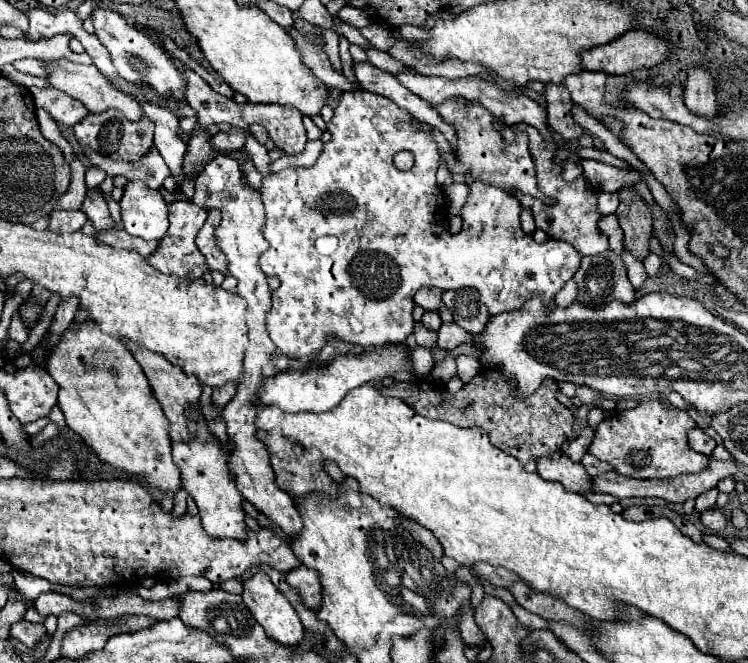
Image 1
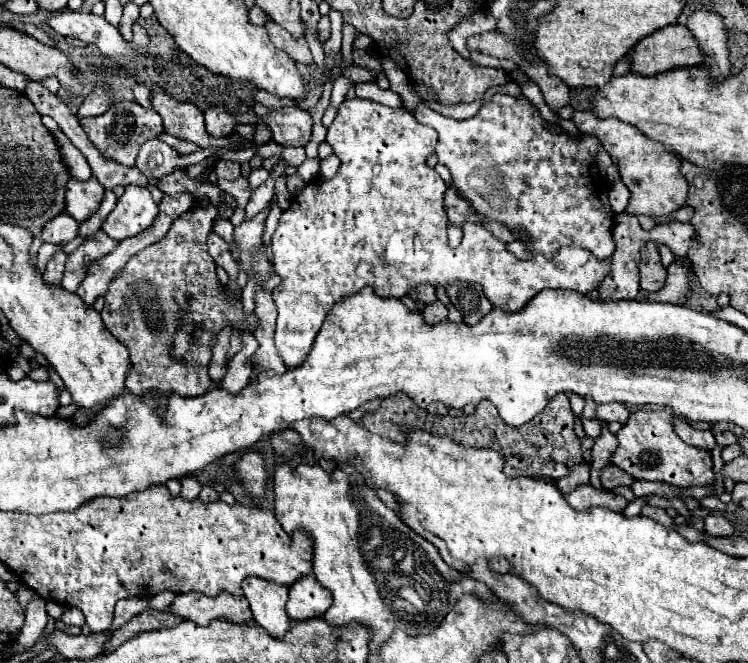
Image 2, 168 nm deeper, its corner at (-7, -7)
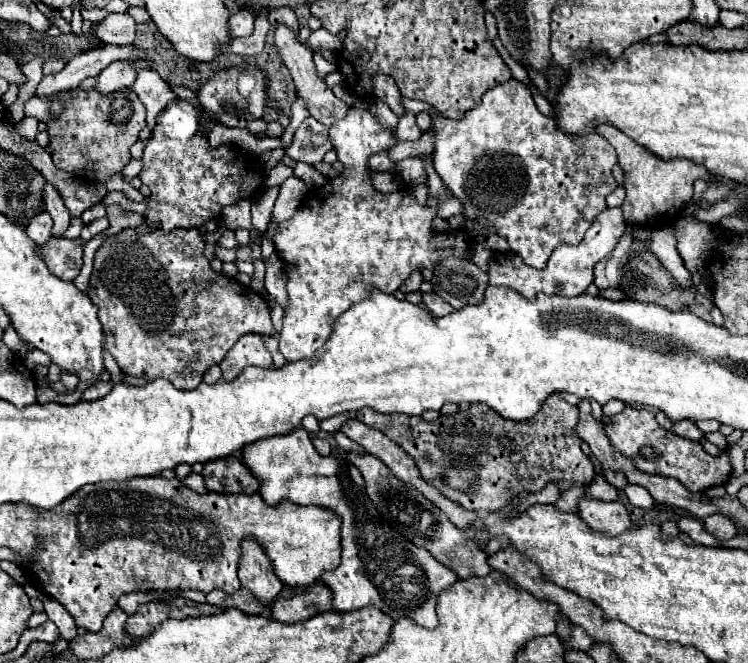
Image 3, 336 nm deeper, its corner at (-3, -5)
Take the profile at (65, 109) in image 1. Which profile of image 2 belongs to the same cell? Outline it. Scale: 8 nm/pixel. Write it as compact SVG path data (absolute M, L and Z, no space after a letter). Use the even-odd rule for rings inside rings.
M100 86L100 90L94 90L88 98L84 98L84 102L80 104L76 116L78 116L78 118L100 116L100 114L104 114L108 108L110 108L110 94L108 94L108 90L106 90L106 94L104 94L104 88Z

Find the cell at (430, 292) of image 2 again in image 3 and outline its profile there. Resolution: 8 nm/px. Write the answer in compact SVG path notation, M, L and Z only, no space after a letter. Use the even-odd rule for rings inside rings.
M414 270L414 272L408 276L408 280L400 286L400 290L402 290L404 294L408 294L408 292L416 292L416 290L420 288L420 284L422 284L422 274L420 274L418 270Z

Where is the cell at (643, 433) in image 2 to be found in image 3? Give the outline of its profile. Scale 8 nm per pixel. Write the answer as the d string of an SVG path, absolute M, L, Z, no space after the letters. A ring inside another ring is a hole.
M626 406L620 414L612 416L610 424L606 424L606 434L618 452L634 460L640 472L672 476L680 480L682 486L690 492L702 492L712 486L722 486L728 482L732 472L728 450L722 450L720 456L710 456L708 452L704 452L704 448L700 448L700 442L682 438L660 428L660 424L656 424L654 412L646 408Z

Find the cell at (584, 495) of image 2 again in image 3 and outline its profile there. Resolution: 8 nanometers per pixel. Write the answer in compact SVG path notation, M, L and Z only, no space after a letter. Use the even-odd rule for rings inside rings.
M580 498L578 514L592 530L604 536L618 536L632 526L630 514L620 502L598 502L590 498Z

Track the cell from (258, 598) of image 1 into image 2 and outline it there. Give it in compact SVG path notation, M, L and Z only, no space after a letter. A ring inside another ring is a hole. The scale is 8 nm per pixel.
M248 576L242 582L246 600L258 626L262 626L270 636L284 638L292 626L292 618L286 614L288 586L276 584L258 576Z

